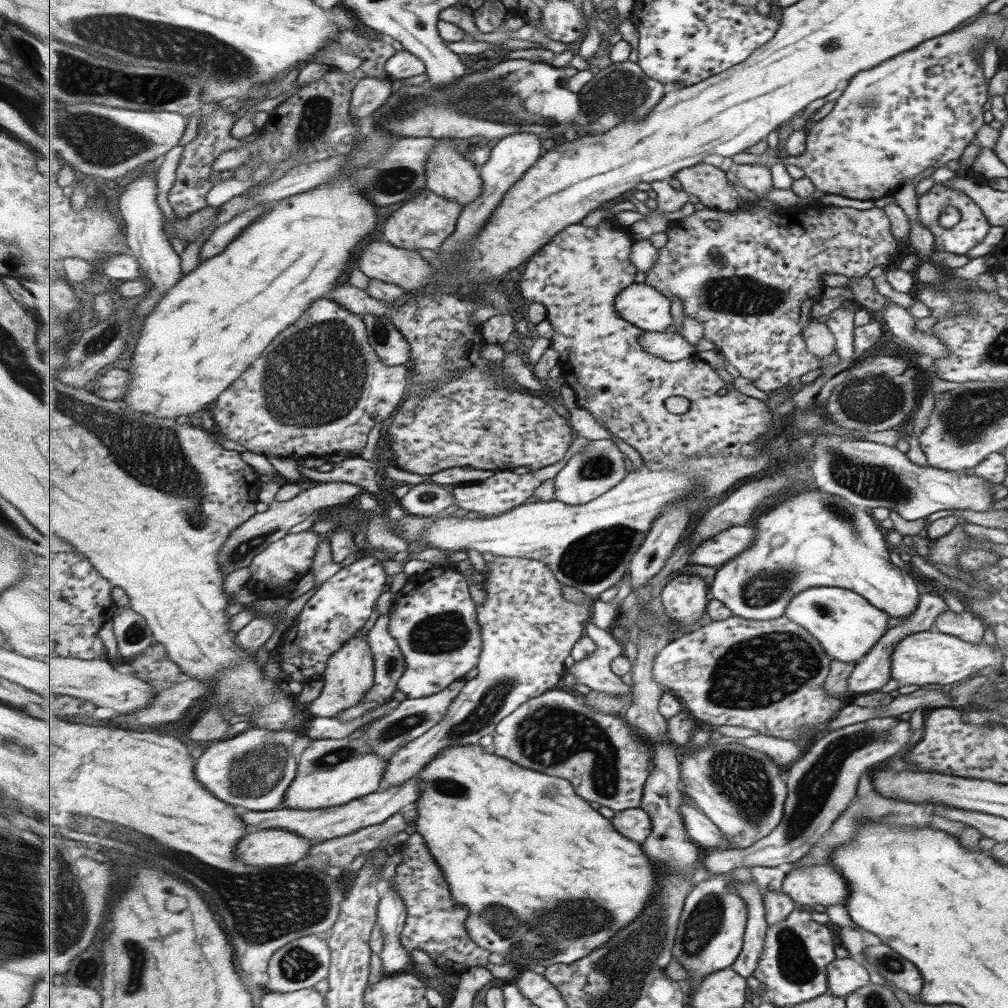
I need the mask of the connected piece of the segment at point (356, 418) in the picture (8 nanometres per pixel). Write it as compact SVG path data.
M319 298L310 306L310 310L306 310L306 314L303 314L302 318L289 328L291 330L285 330L278 338L275 338L275 341L271 343L262 358L256 361L250 369L247 369L213 404L211 408L212 416L220 432L225 434L229 440L235 441L243 445L247 450L261 455L279 454L293 458L293 456L309 456L309 454L313 454L313 456L320 457L323 455L330 456L335 454L335 452L344 450L351 456L353 452L367 448L369 432L379 422L385 422L397 410L401 400L405 398L405 394L407 394L405 388L409 386L409 376L407 376L409 368L405 364L401 366L383 364L381 358L375 353L374 348L371 347L370 331L367 329L367 322L364 321L364 318L360 314L347 310L347 307L341 306L333 299Z

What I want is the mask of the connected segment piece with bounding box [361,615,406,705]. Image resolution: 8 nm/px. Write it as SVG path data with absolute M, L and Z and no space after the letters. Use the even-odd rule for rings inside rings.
M389 615L379 616L368 632L368 641L370 642L371 650L374 652L376 662L376 681L361 702L373 700L373 702L377 702L380 705L387 704L389 698L393 696L395 689L398 687L398 682L401 680L402 674L406 671L405 655L402 653L398 640L389 632L389 625Z

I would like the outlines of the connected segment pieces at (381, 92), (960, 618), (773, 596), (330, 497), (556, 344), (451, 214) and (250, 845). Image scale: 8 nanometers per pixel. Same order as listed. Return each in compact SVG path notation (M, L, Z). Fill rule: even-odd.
M364 78L352 92L351 114L364 121L379 110L394 93L390 78Z
M948 609L934 620L933 630L943 634L950 634L959 640L976 644L983 638L985 626L977 616L968 610L960 614L953 614Z
M810 485L796 489L791 498L784 498L765 514L760 514L755 527L758 530L754 544L743 554L717 570L711 584L715 599L721 600L733 611L734 616L747 620L773 620L786 615L791 599L814 586L835 586L855 591L867 602L891 618L908 618L921 593L911 575L889 561L883 530L875 526L874 518L865 512L865 507L853 506L847 499L827 494Z
M323 482L317 483L314 487L309 487L309 490L301 491L296 497L289 499L288 501L274 501L269 505L268 509L264 512L255 514L247 522L244 522L241 526L231 533L231 536L227 539L225 545L223 545L222 552L219 555L219 566L224 574L231 574L235 570L241 570L241 568L248 568L253 562L254 557L259 556L266 547L278 540L281 540L284 536L287 536L287 532L301 524L303 520L309 520L311 514L315 512L323 512L331 507L339 505L345 505L356 501L357 496L365 492L363 487L347 483L347 482Z
M580 223L575 226L568 226L565 230L556 234L549 244L546 244L539 252L535 253L526 263L525 272L521 274L521 293L525 300L529 303L540 302L543 303L548 310L548 320L551 321L551 325L555 327L555 336L551 340L551 346L553 349L559 352L561 355L559 367L562 368L560 376L576 394L577 406L581 409L585 409L590 412L597 420L603 420L603 424L607 430L613 433L617 438L622 439L624 442L633 447L644 460L643 467L648 467L655 471L679 471L683 469L683 461L687 461L690 456L698 456L698 454L732 454L733 456L739 456L741 454L741 448L749 449L751 442L757 442L759 438L763 438L769 430L773 430L775 426L774 413L767 406L767 402L758 400L757 398L751 398L747 394L741 394L739 390L735 390L731 383L725 382L719 372L715 370L709 363L692 356L683 361L668 362L663 358L658 358L646 350L639 344L639 339L643 335L643 330L637 328L633 323L627 321L625 318L621 318L620 314L616 310L616 298L618 294L625 290L628 286L631 286L635 282L635 276L637 276L638 268L629 262L629 256L631 256L631 246L635 240L630 238L628 234L628 227L623 227L617 223L606 224L599 223L595 227L583 226ZM725 389L727 394L721 396L719 390ZM671 396L680 396L688 399L690 402L690 409L685 414L673 414L665 408L665 400L671 398Z
M427 188L420 192L417 198L407 201L389 216L382 230L384 240L407 250L439 250L456 231L462 210L460 202L439 196Z
M261 830L239 842L237 858L247 866L285 866L307 857L313 841L285 830Z

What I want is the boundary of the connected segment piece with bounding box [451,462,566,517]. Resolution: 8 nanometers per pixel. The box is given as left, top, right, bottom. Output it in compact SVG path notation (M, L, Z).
M557 462L553 466L547 466L547 468L539 470L539 472L529 471L526 474L515 474L511 470L497 471L493 477L483 482L471 485L454 485L451 489L459 508L477 512L483 517L496 517L529 502L537 488L546 480L555 479L565 466L565 462Z

